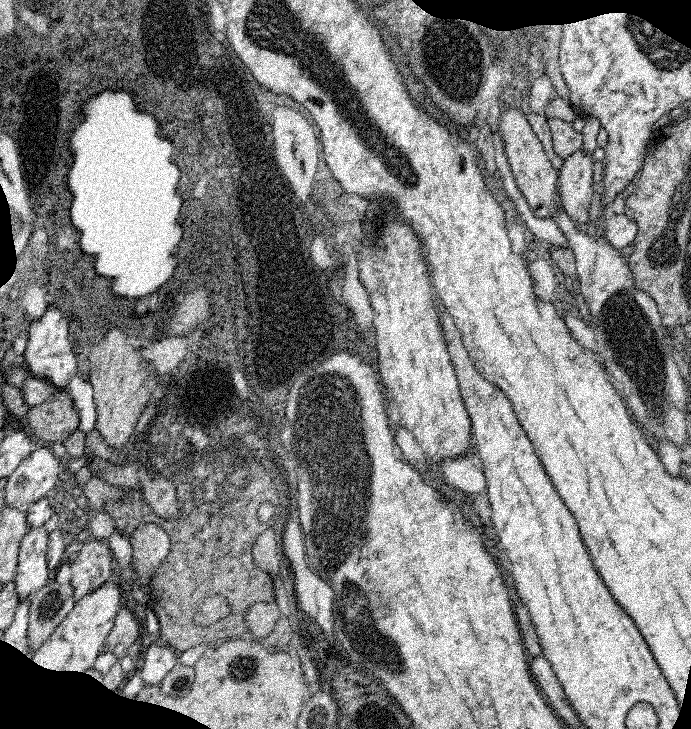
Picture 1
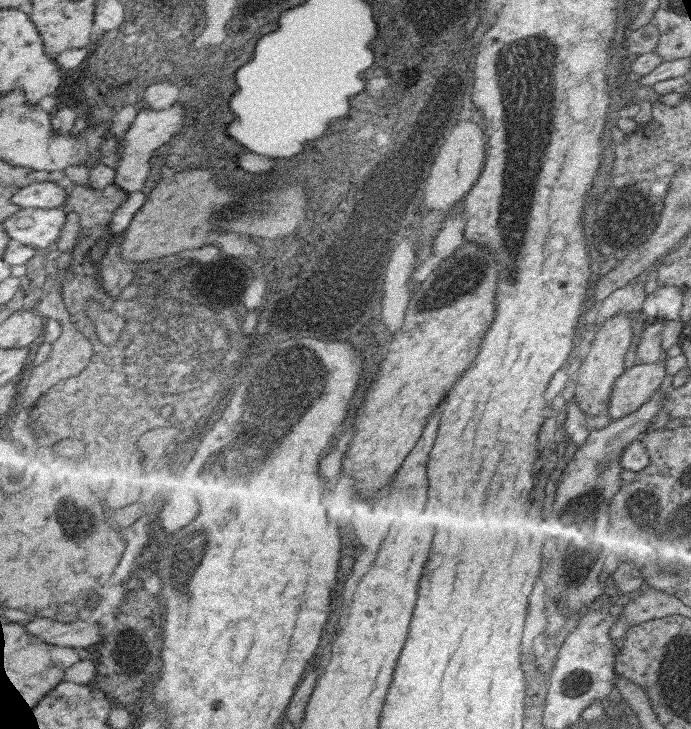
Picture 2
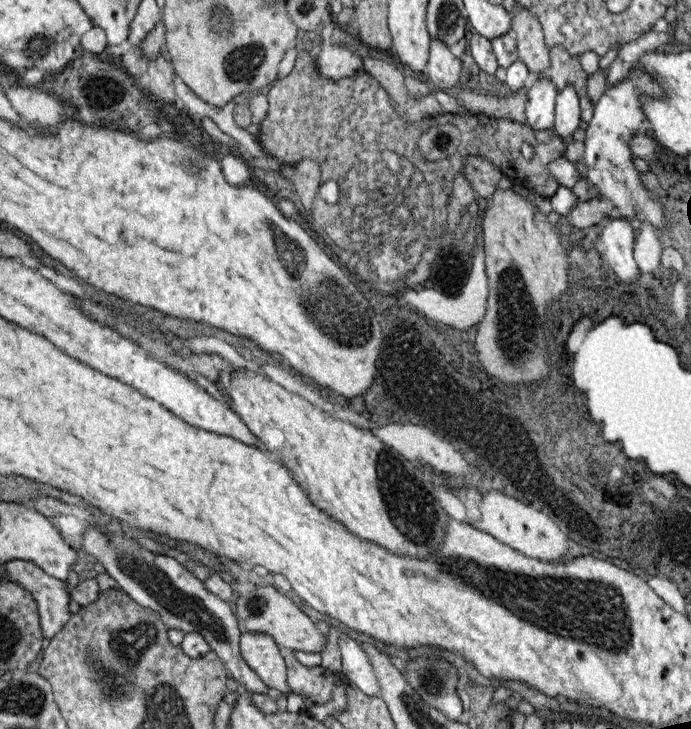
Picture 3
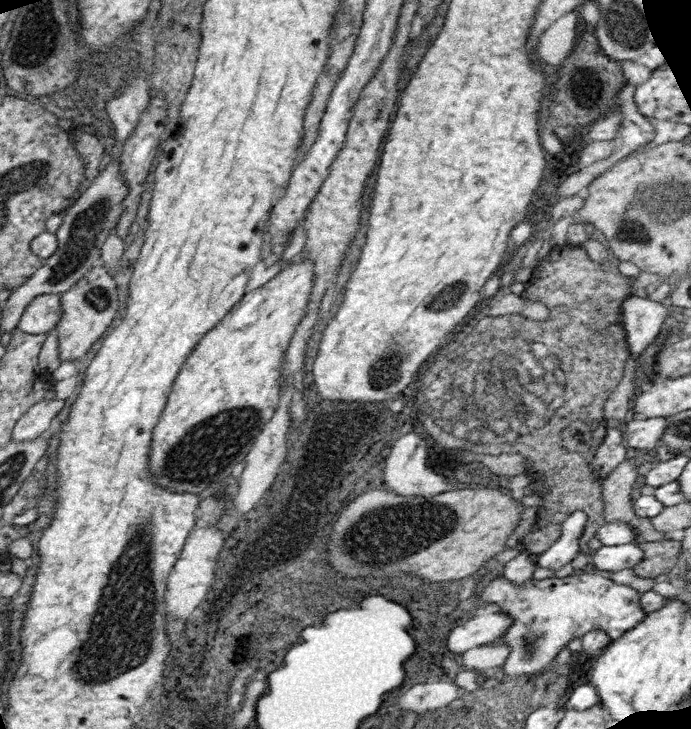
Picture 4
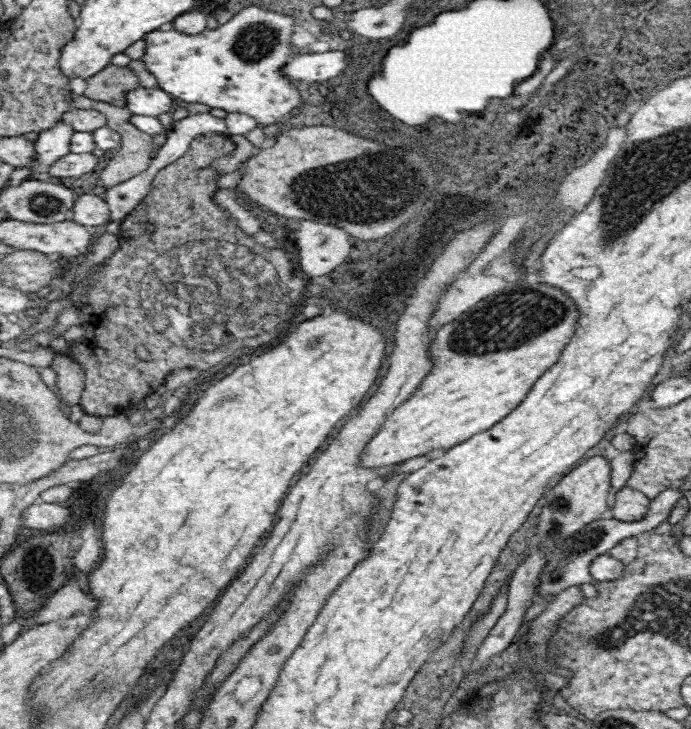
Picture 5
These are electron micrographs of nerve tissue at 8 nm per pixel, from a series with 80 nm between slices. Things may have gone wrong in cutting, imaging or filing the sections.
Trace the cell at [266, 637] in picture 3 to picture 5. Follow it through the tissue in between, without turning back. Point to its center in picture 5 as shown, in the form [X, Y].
[629, 505]

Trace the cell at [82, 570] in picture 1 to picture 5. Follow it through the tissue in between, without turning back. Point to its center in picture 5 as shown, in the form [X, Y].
[90, 210]

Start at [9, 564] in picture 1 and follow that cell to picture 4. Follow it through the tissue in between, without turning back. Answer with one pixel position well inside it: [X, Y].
[671, 518]

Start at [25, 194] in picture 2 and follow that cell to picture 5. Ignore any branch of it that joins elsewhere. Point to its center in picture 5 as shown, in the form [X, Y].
[146, 102]

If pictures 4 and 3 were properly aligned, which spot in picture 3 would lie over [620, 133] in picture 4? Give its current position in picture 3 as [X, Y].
[144, 66]

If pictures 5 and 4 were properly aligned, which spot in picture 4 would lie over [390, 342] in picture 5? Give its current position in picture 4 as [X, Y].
[310, 399]

